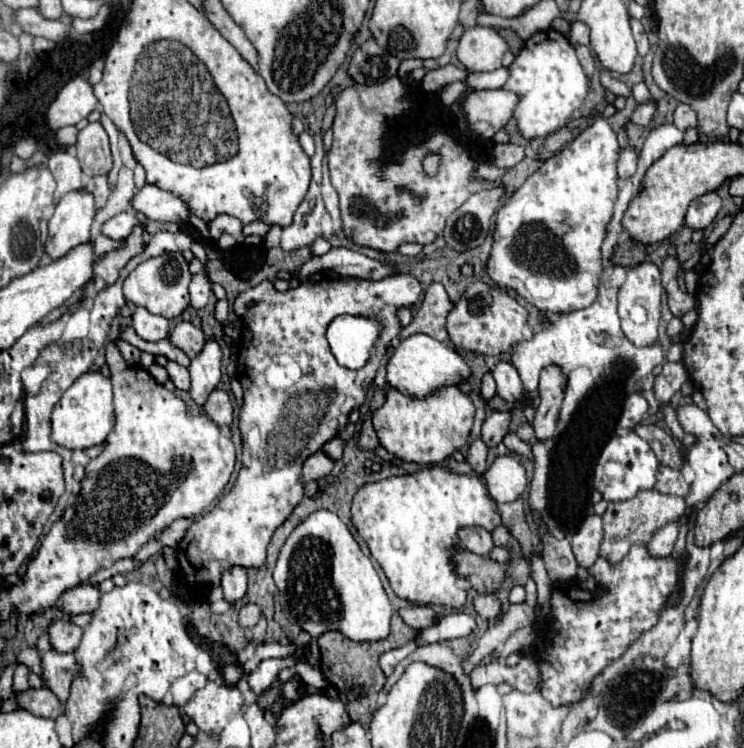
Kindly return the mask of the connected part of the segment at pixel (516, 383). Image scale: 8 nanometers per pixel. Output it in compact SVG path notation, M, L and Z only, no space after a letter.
M498 361L498 365L494 367L494 379L496 379L496 385L498 385L498 395L504 399L504 401L518 401L522 397L522 381L520 381L520 375L514 367L512 361Z

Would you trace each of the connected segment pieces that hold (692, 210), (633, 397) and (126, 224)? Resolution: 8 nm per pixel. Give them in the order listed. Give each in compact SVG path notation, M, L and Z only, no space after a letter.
M708 191L700 197L696 197L686 213L686 225L690 229L706 229L718 215L722 207L722 199L718 191Z
M628 393L622 403L622 415L618 419L618 425L634 429L640 423L640 419L644 419L646 413L648 413L648 403L642 397L642 393Z
M126 211L126 213L118 213L110 221L106 221L102 233L108 235L110 239L126 239L136 225L138 225L136 215L132 211Z

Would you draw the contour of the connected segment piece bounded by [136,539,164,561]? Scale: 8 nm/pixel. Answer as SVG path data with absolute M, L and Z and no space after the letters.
M148 541L140 551L138 551L138 555L136 555L136 559L138 561L146 561L150 555L154 555L154 553L160 553L160 549L162 549L164 545L162 545L162 541Z

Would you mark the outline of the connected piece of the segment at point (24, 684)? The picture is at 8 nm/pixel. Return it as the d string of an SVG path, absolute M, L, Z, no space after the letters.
M18 665L14 671L14 691L26 691L28 689L28 667L26 665Z

